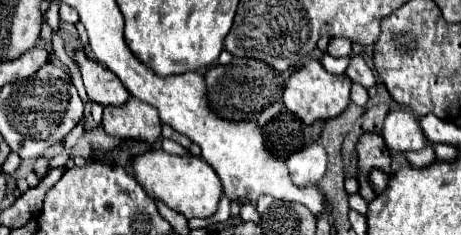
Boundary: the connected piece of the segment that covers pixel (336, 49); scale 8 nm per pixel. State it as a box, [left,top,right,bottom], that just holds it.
[328,39,352,57]

